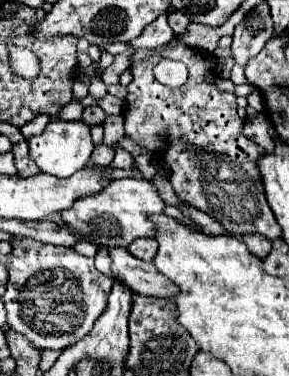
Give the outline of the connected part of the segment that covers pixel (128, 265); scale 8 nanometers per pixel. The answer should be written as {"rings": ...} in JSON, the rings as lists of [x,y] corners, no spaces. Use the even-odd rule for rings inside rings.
{"rings":[[[112,248],[108,254],[112,258],[112,276],[130,290],[158,298],[170,298],[176,292],[176,286],[172,286],[158,270],[154,270],[152,262],[140,262],[126,248]]]}

